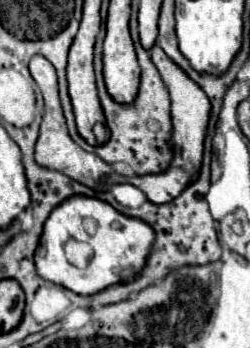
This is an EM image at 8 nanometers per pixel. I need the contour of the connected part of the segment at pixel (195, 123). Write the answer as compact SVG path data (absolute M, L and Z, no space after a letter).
M154 45L150 49L150 59L152 63L156 65L156 69L160 71L162 75L162 81L170 93L170 101L172 101L172 125L174 125L174 131L172 131L172 143L178 151L178 159L186 159L192 161L194 165L200 165L202 163L202 151L204 151L204 137L208 133L208 121L210 121L210 101L206 99L206 93L174 63L166 57L166 53Z

